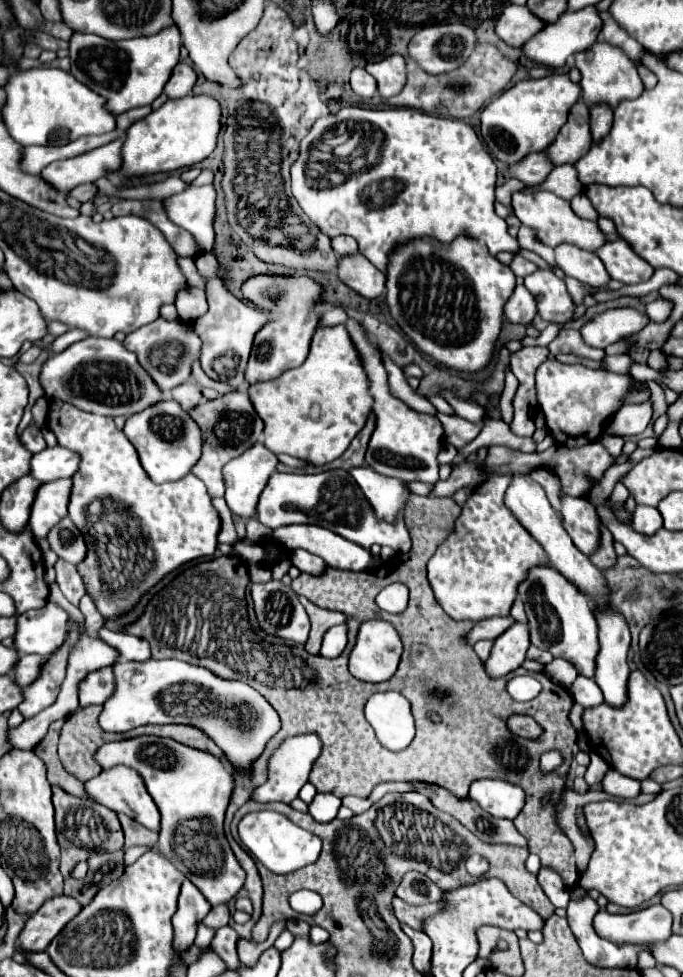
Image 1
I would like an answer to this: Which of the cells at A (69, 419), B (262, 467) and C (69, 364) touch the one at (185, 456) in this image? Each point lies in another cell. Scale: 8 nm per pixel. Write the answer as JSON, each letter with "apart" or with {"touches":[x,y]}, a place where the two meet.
{"A":{"touches":[143,468]},"B":"apart","C":{"touches":[146,407]}}

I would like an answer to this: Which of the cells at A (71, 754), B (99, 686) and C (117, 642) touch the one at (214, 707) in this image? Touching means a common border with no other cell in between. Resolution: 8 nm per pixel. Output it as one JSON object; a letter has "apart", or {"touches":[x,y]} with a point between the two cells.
{"A":{"touches":[101,728]},"B":{"touches":[114,686]},"C":{"touches":[135,661]}}

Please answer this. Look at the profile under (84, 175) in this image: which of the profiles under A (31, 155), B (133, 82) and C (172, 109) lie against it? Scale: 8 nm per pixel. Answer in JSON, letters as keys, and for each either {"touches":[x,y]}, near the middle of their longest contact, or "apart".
{"A":{"touches":[80,154]},"B":"apart","C":{"touches":[120,156]}}

